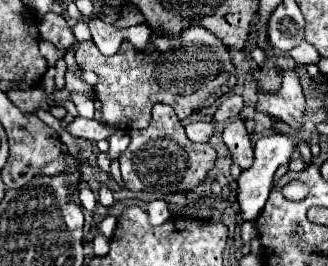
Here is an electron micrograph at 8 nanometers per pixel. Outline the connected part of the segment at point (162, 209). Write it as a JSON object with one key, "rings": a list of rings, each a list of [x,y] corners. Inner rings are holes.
{"rings":[[[152,200],[148,204],[148,210],[146,212],[148,212],[150,222],[154,226],[158,226],[158,224],[162,224],[162,222],[166,222],[170,218],[170,210],[168,210],[168,202],[166,200]]]}

